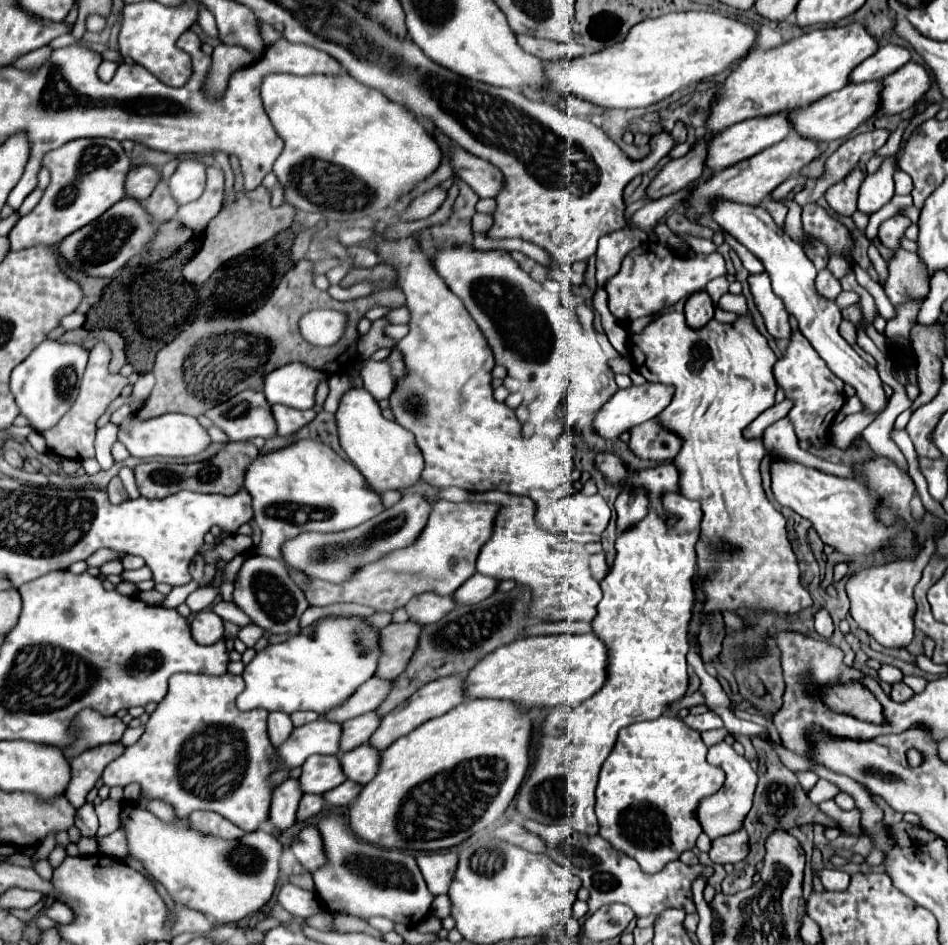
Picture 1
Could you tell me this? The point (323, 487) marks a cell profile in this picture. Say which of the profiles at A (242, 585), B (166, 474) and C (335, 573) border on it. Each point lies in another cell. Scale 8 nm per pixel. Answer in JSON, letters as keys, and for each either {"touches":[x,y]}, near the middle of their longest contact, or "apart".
{"A":{"touches":[267,557]},"B":{"touches":[247,469]},"C":{"touches":[327,532]}}

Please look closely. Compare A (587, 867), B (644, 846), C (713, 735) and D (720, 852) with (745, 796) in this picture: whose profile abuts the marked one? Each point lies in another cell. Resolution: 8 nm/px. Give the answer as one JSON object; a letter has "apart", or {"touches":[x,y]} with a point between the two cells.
{"A":"apart","B":{"touches":[712,794]},"C":{"touches":[715,743]},"D":{"touches":[726,834]}}

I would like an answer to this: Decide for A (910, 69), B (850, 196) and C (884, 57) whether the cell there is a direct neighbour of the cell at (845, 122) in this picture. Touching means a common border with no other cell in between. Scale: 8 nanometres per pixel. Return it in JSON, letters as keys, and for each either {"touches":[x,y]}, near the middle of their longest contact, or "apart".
{"A":{"touches":[878,96]},"B":"apart","C":{"touches":[864,82]}}

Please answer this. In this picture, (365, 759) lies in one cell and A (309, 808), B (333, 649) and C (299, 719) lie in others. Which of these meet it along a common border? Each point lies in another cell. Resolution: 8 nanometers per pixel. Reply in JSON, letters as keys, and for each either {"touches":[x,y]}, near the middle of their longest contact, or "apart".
{"A":"apart","B":"apart","C":"apart"}

